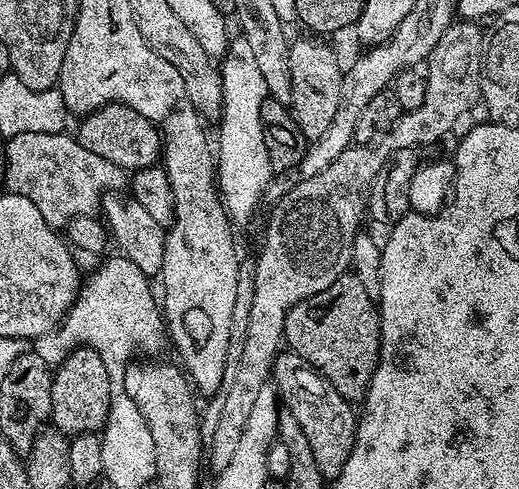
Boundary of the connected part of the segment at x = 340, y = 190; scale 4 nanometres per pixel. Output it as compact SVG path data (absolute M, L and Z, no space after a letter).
M455 21L451 24L450 28L444 33L443 37L440 38L439 44L432 49L432 53L428 60L428 66L425 68L424 74L426 77L426 93L424 95L424 102L416 109L411 111L403 111L397 120L395 120L389 129L381 136L382 140L379 141L378 147L357 147L357 145L351 145L346 147L342 153L322 173L316 173L316 177L310 177L308 179L302 179L299 184L292 188L282 200L274 207L274 212L270 215L270 224L266 227L266 244L262 247L262 252L258 255L258 264L254 267L254 292L250 295L250 312L246 315L246 336L242 339L242 348L237 348L236 354L233 356L232 361L227 362L226 372L224 373L224 381L217 394L214 396L216 402L218 402L218 420L214 423L214 444L209 444L208 447L208 463L214 466L215 472L222 471L232 461L232 457L236 453L238 448L238 438L240 433L244 429L244 425L248 425L248 416L252 413L252 409L256 405L256 397L260 393L260 389L267 387L268 382L271 380L272 372L274 369L274 359L280 354L280 348L284 343L284 336L286 333L286 318L288 313L292 309L292 305L296 305L300 301L304 301L308 297L312 297L316 293L320 293L324 289L328 289L328 285L332 285L342 275L347 274L351 270L354 262L354 239L360 233L358 227L362 223L362 214L367 214L368 211L368 196L366 194L370 191L370 182L377 180L379 176L383 174L384 164L394 155L395 152L408 149L409 147L415 149L422 149L422 146L430 147L433 143L438 143L474 106L479 106L482 97L482 64L484 62L484 31L482 31L477 22L474 21Z

